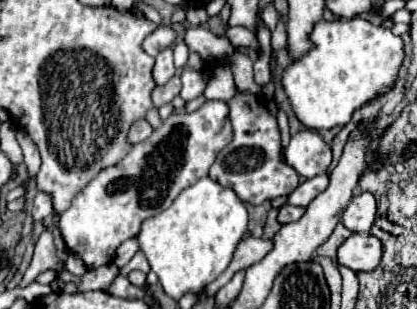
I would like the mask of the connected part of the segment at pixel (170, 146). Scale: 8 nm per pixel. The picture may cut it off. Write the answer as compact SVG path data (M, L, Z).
M210 100L210 102L204 102L204 106L198 108L196 112L188 114L182 110L182 112L170 114L170 118L166 118L164 124L158 130L154 130L148 140L134 144L134 148L122 162L102 170L82 192L76 194L76 198L72 200L72 206L64 214L60 214L58 226L60 226L60 234L68 252L78 254L84 260L86 268L90 270L110 264L114 260L116 248L124 240L136 238L140 232L140 224L146 218L160 214L164 208L168 208L176 200L176 196L184 188L208 176L208 170L212 162L216 160L216 154L230 140L232 140L232 126L228 120L228 106L224 102Z

